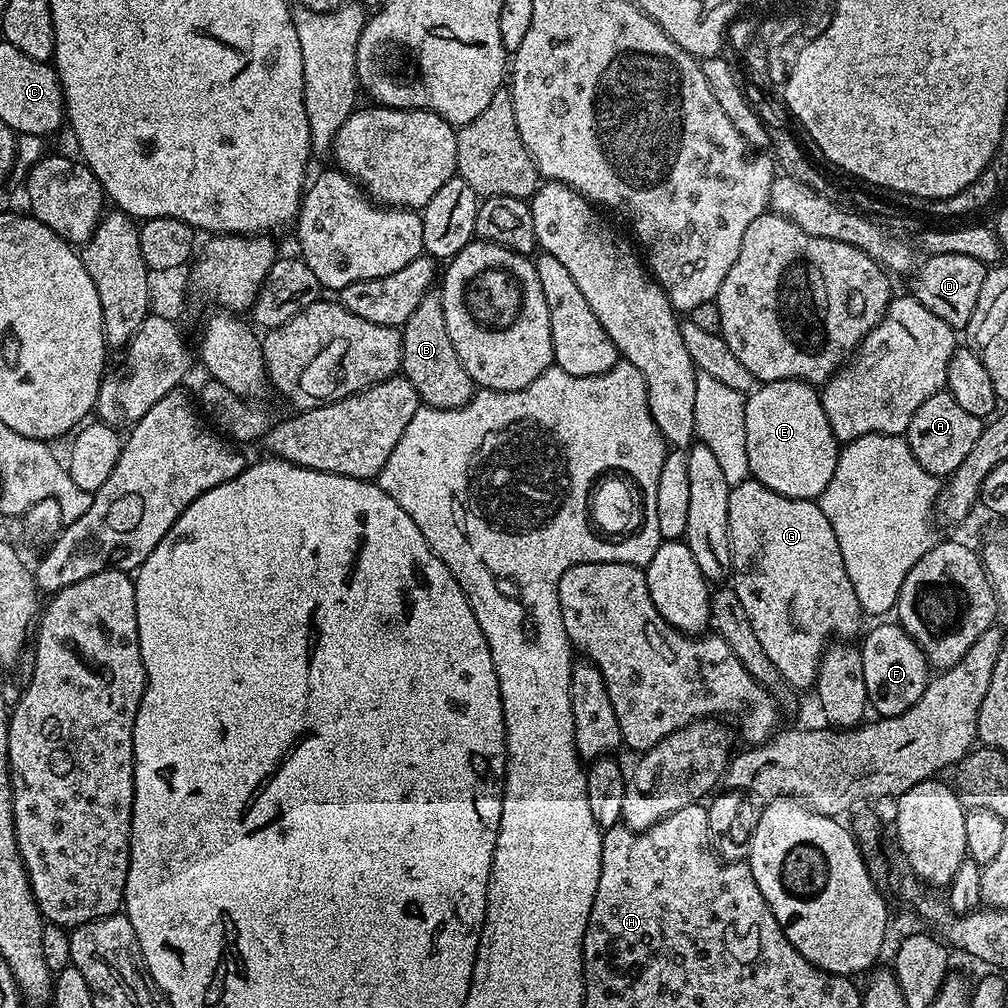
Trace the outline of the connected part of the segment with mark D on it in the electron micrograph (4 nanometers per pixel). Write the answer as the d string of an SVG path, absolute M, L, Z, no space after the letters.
M938 254L928 256L925 261L911 277L911 295L922 302L930 314L938 314L938 318L942 318L942 322L949 324L953 330L967 329L978 302L978 290L982 290L986 265L978 262L978 258L966 258L966 254Z

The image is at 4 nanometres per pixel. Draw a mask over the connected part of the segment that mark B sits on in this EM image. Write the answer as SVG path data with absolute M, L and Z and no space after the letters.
M439 291L428 292L422 298L422 302L418 302L418 310L414 310L414 314L410 314L410 318L402 325L400 341L402 342L400 359L402 374L412 383L414 390L418 390L421 405L430 408L461 408L470 402L474 385L466 366L462 366L462 358L458 358L458 350L454 350L454 342L450 342L450 333L446 330L446 314L442 310Z

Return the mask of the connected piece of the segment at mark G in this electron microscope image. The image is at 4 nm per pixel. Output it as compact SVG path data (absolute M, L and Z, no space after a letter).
M749 478L743 480L741 484L734 484L730 487L730 502L728 503L728 537L730 538L730 554L732 555L732 574L730 577L730 587L738 594L738 602L742 602L742 607L746 610L747 617L750 618L750 626L754 626L754 634L758 638L758 643L762 650L766 650L770 662L778 666L778 674L787 684L792 685L797 690L803 688L811 689L816 683L816 671L820 665L820 655L824 652L829 643L831 632L837 632L837 637L852 638L860 628L862 613L858 606L858 598L854 598L854 588L850 586L850 578L846 574L846 566L842 562L842 550L838 550L838 538L834 538L834 530L830 522L826 522L826 514L822 514L819 503L815 499L799 500L798 498L784 497L774 490L768 489L762 482Z

